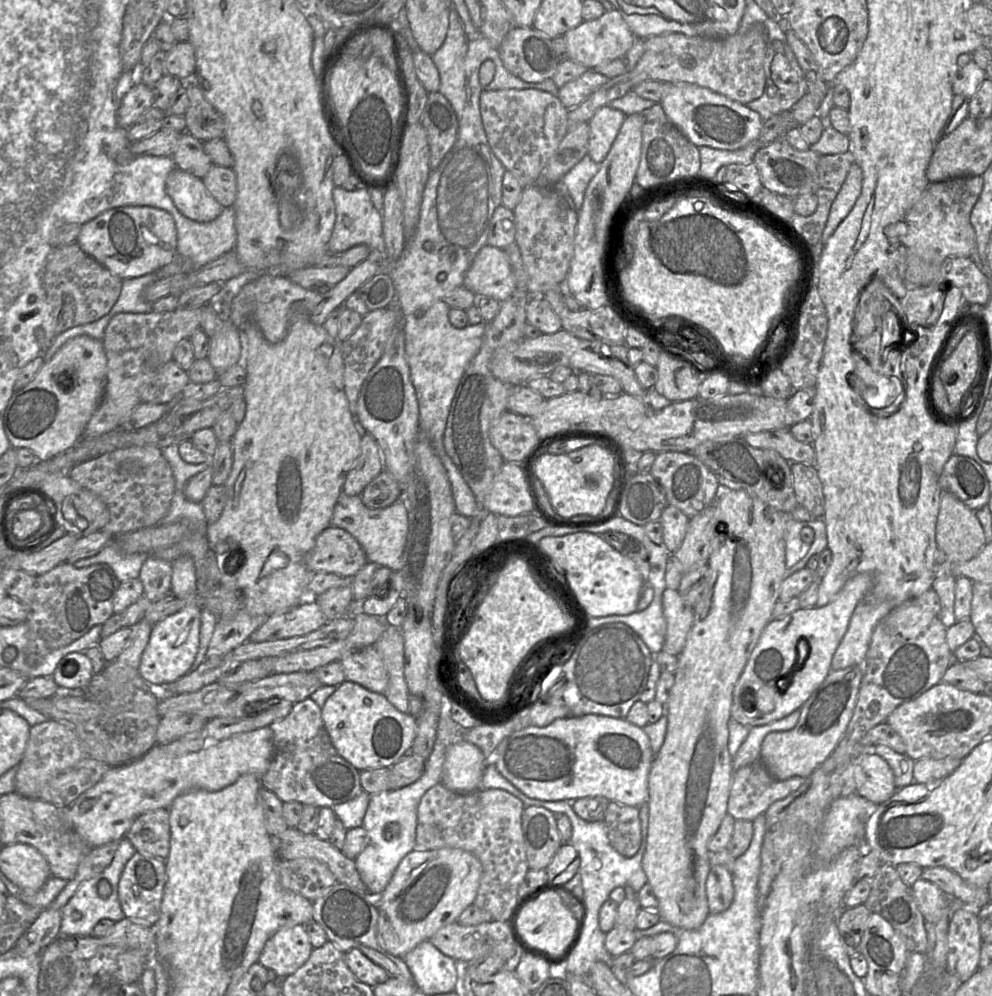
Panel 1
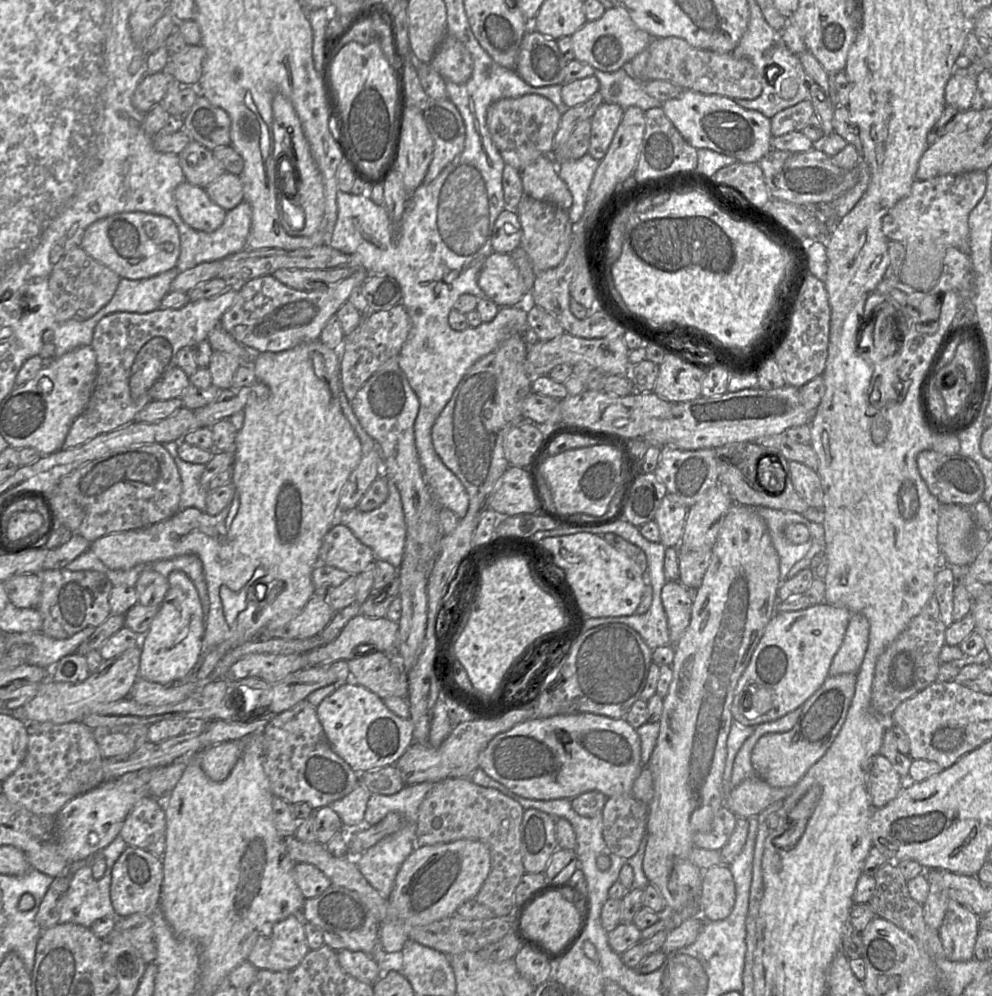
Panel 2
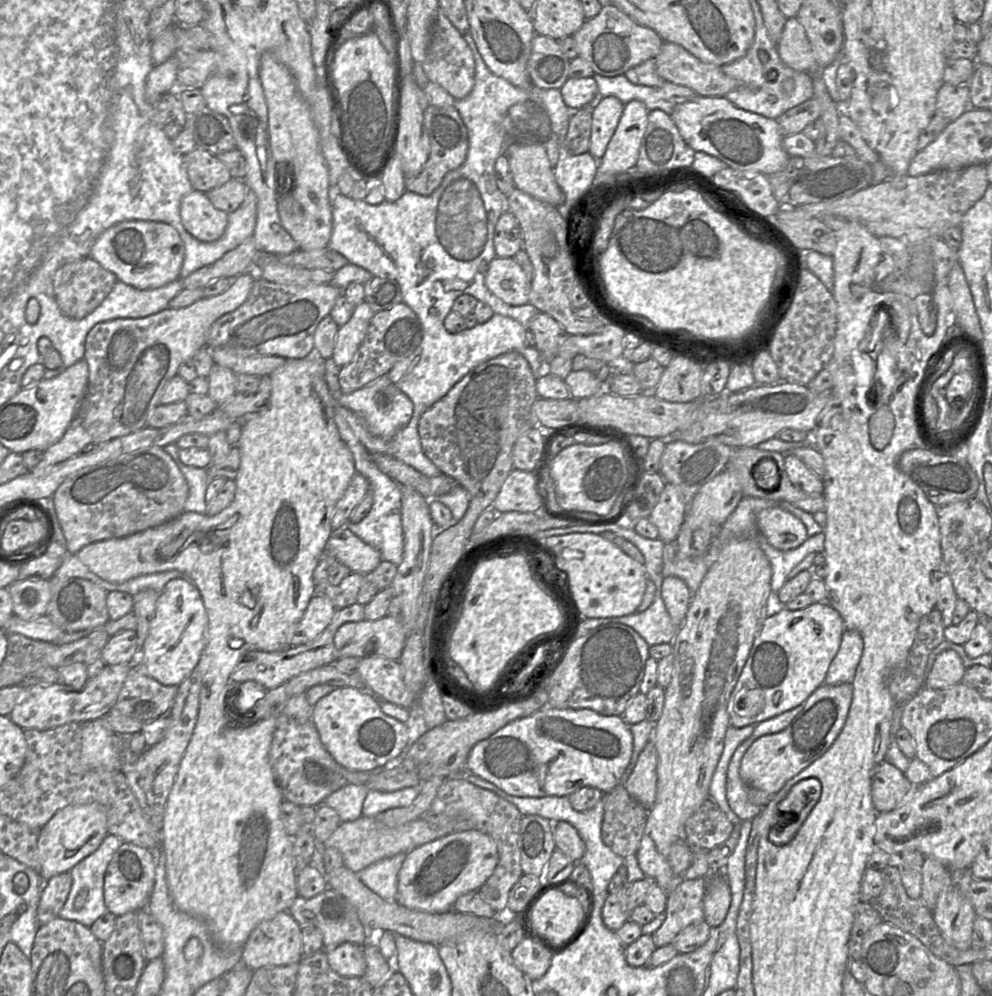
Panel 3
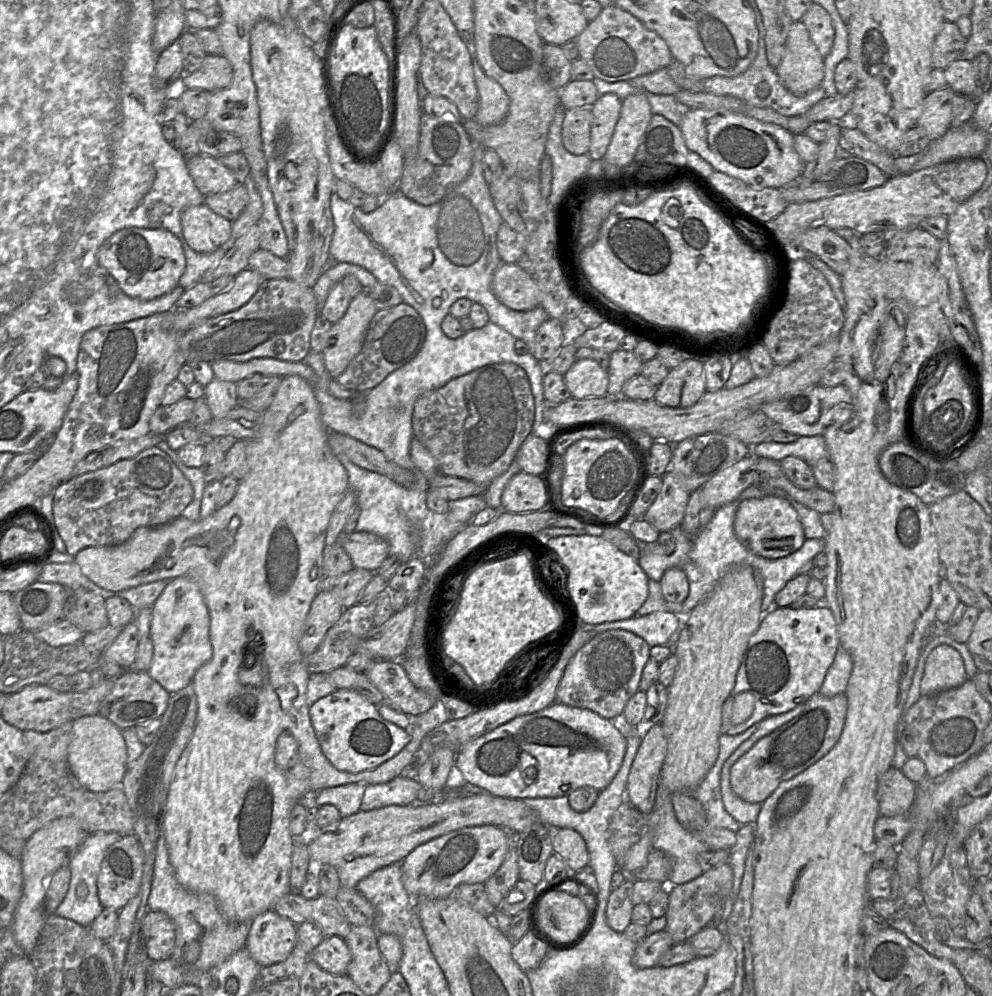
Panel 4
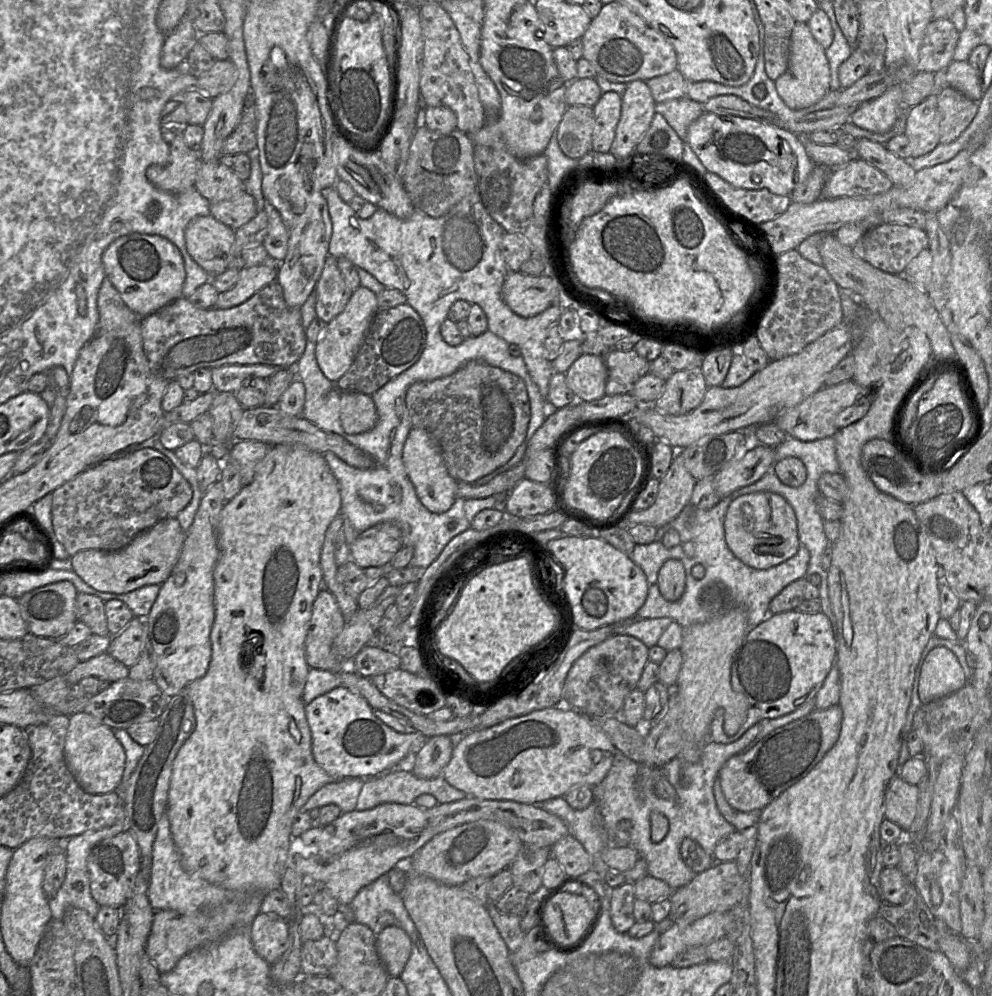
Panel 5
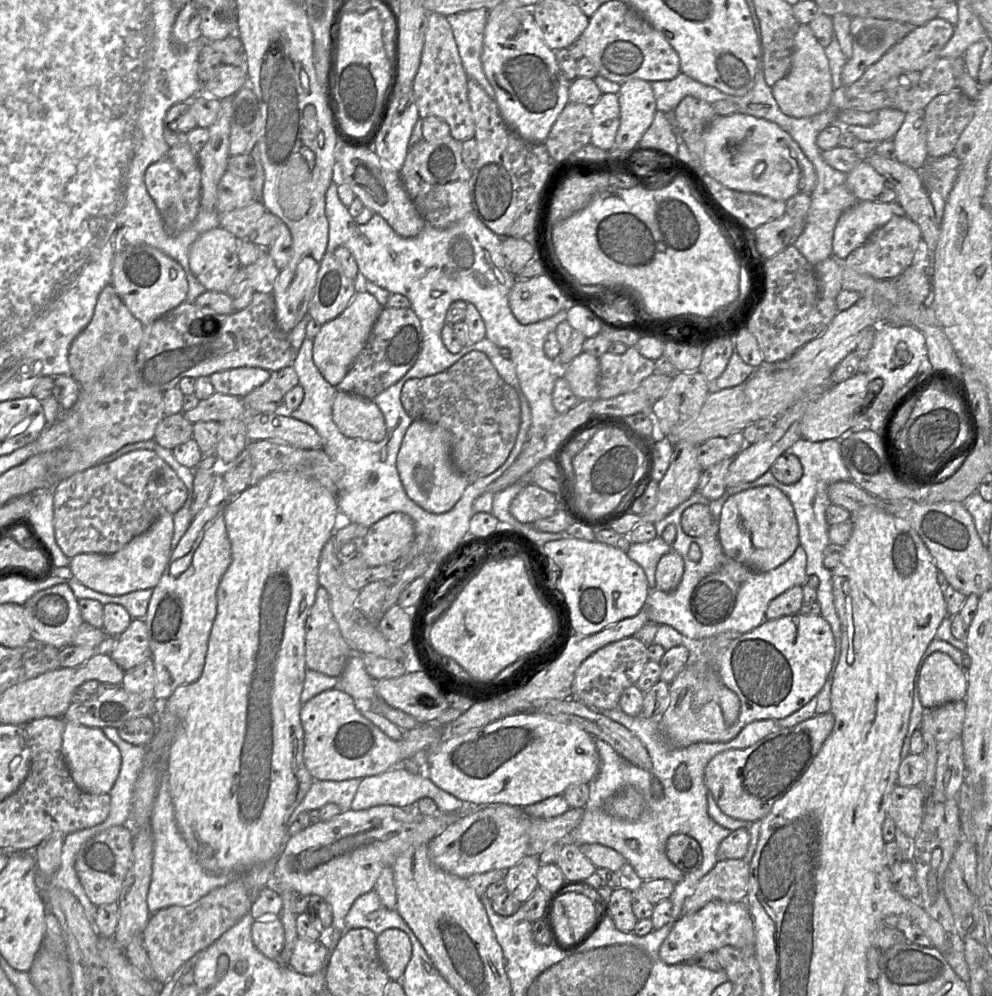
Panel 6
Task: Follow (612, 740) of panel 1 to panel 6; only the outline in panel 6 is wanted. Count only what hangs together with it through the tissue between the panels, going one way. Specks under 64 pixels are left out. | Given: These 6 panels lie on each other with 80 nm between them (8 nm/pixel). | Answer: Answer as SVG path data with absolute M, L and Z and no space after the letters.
M520 712L466 734L443 739L429 754L425 774L439 788L463 802L508 804L524 808L563 794L572 785L588 784L599 771L599 760L596 740L585 730L536 712Z

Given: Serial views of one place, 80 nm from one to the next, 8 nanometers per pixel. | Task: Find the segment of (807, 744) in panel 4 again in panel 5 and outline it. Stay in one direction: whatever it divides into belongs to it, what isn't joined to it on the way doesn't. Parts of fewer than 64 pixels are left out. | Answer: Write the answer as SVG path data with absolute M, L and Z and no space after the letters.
M837 704L825 710L814 709L805 717L774 730L741 753L730 757L718 773L721 790L725 800L740 812L762 811L784 791L805 777L835 745L839 738L842 709Z

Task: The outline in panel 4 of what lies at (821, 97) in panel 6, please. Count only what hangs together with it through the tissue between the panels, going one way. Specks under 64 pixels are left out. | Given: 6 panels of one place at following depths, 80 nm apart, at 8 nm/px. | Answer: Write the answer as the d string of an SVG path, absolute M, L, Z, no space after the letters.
M801 21L791 24L784 56L775 71L781 85L794 95L805 95L821 86L824 57Z

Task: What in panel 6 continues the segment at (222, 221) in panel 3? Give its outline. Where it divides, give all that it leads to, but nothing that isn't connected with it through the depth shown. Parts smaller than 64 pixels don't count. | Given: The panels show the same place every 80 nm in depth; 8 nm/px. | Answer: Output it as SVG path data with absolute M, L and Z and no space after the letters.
M221 226L200 234L189 249L192 273L206 290L225 293L241 267L238 240Z

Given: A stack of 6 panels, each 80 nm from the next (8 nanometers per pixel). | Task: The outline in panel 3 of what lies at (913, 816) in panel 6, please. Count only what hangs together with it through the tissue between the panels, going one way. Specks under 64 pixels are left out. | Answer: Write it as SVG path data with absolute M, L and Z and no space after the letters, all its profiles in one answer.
M887 760L878 765L871 786L873 805L878 813L901 805L913 788L905 774Z

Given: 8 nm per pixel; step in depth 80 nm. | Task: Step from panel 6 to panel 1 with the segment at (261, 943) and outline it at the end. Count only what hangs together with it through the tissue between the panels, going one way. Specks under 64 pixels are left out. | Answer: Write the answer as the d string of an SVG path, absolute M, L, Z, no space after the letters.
M304 925L286 927L266 942L258 963L283 979L302 967L313 949Z

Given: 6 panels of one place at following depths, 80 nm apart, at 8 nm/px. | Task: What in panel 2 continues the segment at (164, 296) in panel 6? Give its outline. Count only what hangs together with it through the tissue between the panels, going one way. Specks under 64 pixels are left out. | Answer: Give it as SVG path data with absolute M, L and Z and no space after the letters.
M122 212L95 221L85 230L80 247L120 278L130 280L150 278L176 267L181 250L175 222L145 212Z

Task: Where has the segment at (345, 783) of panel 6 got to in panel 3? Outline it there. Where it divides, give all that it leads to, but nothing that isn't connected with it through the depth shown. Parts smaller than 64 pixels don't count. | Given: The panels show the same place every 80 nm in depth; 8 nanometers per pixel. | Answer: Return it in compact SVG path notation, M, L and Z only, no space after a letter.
M346 784L326 797L322 804L337 811L341 822L362 816L362 807L369 789L366 784Z

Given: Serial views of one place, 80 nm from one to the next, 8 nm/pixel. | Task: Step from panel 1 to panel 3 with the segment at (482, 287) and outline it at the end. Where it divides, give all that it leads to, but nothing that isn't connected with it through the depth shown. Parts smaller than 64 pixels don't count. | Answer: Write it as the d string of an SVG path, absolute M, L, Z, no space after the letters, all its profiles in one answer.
M496 256L487 267L485 285L491 293L511 306L529 303L531 280L513 258Z

